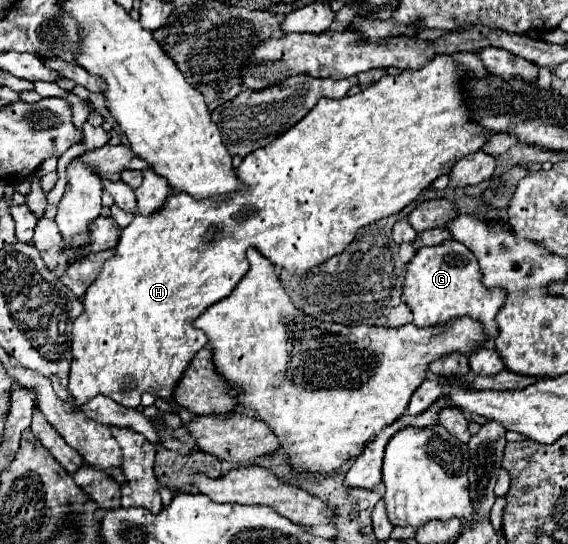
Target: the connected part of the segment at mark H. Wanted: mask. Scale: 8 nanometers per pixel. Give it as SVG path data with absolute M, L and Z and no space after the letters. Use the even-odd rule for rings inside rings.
M436 57L434 61L426 63L426 67L422 67L422 69L406 69L400 75L386 75L380 81L376 81L374 85L370 85L368 89L360 91L358 95L352 95L352 97L346 95L342 99L320 99L318 105L300 123L296 123L290 131L284 133L284 137L278 137L266 149L258 149L258 151L250 153L248 157L244 157L242 165L236 169L238 179L246 183L244 191L222 197L220 201L210 201L210 199L198 201L186 193L174 193L172 191L168 197L168 203L160 209L160 213L154 213L150 217L140 217L140 215L134 217L134 221L122 229L120 243L116 247L116 255L104 263L102 273L86 291L86 295L82 299L84 301L84 313L74 321L74 333L72 333L74 335L72 337L72 357L74 359L72 359L72 367L70 367L68 393L74 399L76 407L86 405L96 395L108 395L118 405L136 409L140 405L140 395L144 391L152 391L156 397L170 401L174 395L174 389L176 389L176 381L180 381L180 377L184 375L188 361L192 361L192 357L208 343L208 337L192 325L194 319L198 315L202 315L210 305L214 305L220 299L224 299L226 295L230 295L232 289L238 285L238 281L246 275L246 271L248 271L246 249L248 247L256 247L256 249L264 251L266 259L270 259L278 267L284 267L290 273L298 273L298 275L306 273L314 265L320 265L326 259L342 253L346 249L346 245L352 243L352 239L360 227L370 225L382 217L400 213L406 205L410 205L420 195L422 189L430 187L440 175L450 173L450 169L456 165L458 159L480 151L482 145L492 135L492 131L484 129L482 125L478 125L474 121L474 117L470 117L472 111L466 107L464 93L460 93L460 77L464 77L464 73L468 73L468 71L464 67L460 67L452 57ZM208 229L220 229L220 231L216 231L216 239L212 243L204 243L204 235Z

